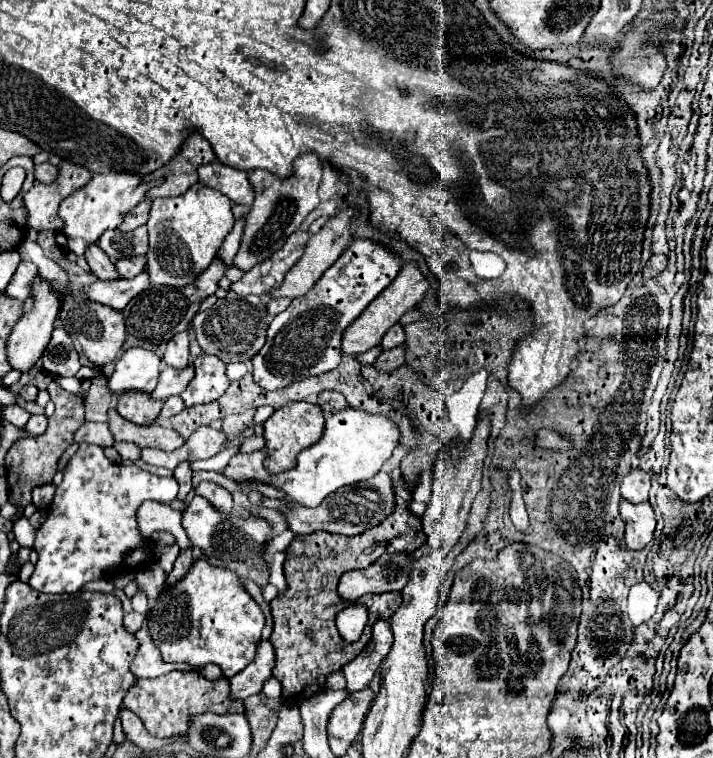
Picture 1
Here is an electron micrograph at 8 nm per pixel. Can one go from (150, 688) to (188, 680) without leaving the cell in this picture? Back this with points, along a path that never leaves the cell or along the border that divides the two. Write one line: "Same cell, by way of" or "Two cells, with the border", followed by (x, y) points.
Same cell, by way of (180, 688)

